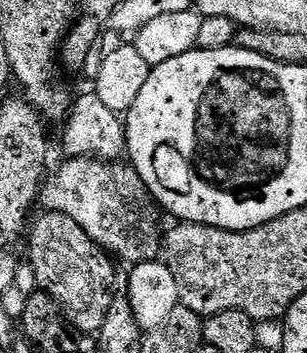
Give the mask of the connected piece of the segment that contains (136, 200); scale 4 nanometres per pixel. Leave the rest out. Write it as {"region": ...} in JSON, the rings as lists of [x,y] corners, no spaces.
{"region":[[[74,156],[64,162],[66,164],[59,165],[57,173],[54,176],[52,173],[41,185],[39,204],[44,211],[75,218],[85,233],[118,261],[146,264],[162,255],[162,213],[132,164],[99,160],[96,156]]]}

